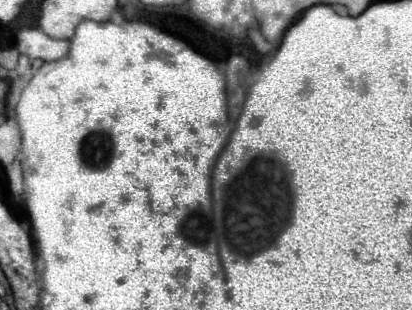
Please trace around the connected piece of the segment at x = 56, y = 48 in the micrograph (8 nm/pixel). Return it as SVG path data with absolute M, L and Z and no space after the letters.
M26 27L16 33L16 49L30 59L56 61L68 53L68 39L52 39L38 27Z

